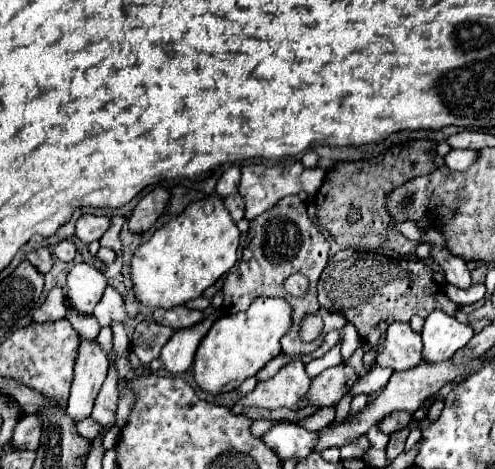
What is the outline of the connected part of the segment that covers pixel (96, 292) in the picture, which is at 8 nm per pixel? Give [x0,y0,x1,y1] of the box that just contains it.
[67,264,107,316]

